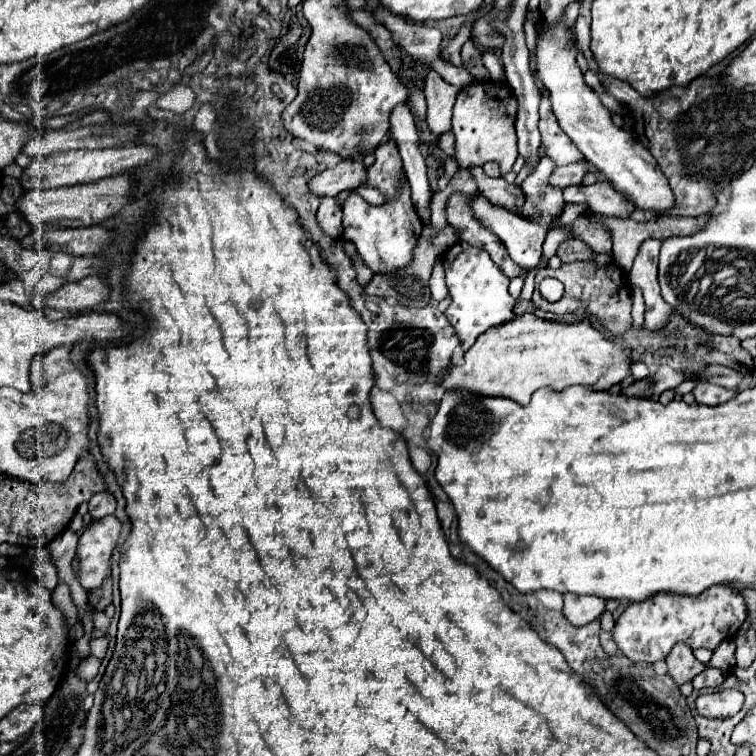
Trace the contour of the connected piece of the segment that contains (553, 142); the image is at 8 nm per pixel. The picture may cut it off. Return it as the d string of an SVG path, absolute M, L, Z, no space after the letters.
M541 99L539 103L539 131L541 131L541 145L545 147L545 157L549 157L557 167L569 165L573 161L583 161L587 165L587 171L593 171L593 165L589 165L583 157L581 151L569 141L569 137L561 131L557 119L553 117L551 105L547 99Z

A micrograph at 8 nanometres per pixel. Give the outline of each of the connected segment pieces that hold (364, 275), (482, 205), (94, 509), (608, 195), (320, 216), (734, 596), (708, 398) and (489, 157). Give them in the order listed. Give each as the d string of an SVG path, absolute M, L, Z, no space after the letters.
M351 253L351 259L353 259L355 271L357 271L357 281L361 287L365 287L365 283L369 283L369 279L373 277L373 271L363 263L363 259L357 253Z
M477 195L475 199L473 199L473 211L475 211L475 215L481 219L481 223L485 225L485 227L489 227L493 233L497 233L499 235L499 239L505 243L505 247L507 247L507 253L509 253L509 257L519 265L519 267L523 267L525 271L531 271L531 269L535 269L539 263L541 263L541 245L543 245L543 239L545 239L545 235L547 235L547 227L543 227L543 225L537 225L537 223L533 223L533 221L527 221L527 219L523 219L521 215L517 215L517 213L513 213L513 211L507 211L505 207L497 207L497 205L493 205L489 199L485 199L483 195Z
M107 491L93 495L93 499L89 501L89 515L93 519L101 519L101 517L107 517L113 513L115 513L115 497L113 495L109 495Z
M597 181L589 187L573 185L563 191L563 197L567 203L589 203L589 209L593 213L601 215L617 215L617 219L627 219L637 207L625 199L619 191L613 191L613 185L609 181Z
M323 197L319 211L317 211L317 221L325 233L331 237L341 237L343 225L341 225L341 205L333 197Z
M713 585L701 595L669 595L663 591L661 595L631 603L621 613L611 633L625 657L635 663L655 663L665 659L677 643L685 643L691 649L705 647L715 651L721 641L737 635L737 627L741 627L745 619L747 607L745 599L741 599L741 593L729 585Z
M697 379L693 395L695 395L697 403L703 403L703 405L721 405L721 403L729 401L735 395L735 391L719 387L719 385L713 385L713 383L707 383L707 381L703 383L703 381Z
M475 81L463 87L453 107L453 133L455 133L455 159L461 167L469 169L487 161L497 161L501 175L509 173L517 159L515 137L517 97L507 83Z

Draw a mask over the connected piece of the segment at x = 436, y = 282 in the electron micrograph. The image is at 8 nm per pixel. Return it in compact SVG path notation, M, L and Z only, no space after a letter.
M437 263L433 267L433 273L431 273L431 279L429 279L429 289L431 289L431 297L439 303L447 297L447 287L445 287L445 271L443 271L443 265Z

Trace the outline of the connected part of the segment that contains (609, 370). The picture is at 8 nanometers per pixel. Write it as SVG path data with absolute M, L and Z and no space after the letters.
M519 315L513 321L489 329L477 337L475 345L465 353L465 361L459 367L451 367L447 375L443 375L441 387L443 389L469 389L479 391L487 397L507 397L517 401L519 405L527 405L533 391L541 387L565 389L569 385L597 385L597 389L611 389L613 385L621 383L627 375L631 375L631 357L629 353L619 347L615 341L603 339L603 335L589 325L589 321L581 323L555 323L543 321L535 315Z

